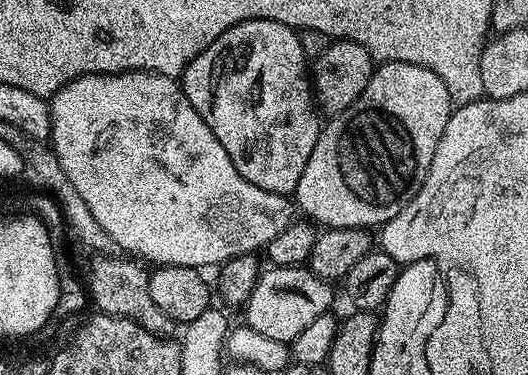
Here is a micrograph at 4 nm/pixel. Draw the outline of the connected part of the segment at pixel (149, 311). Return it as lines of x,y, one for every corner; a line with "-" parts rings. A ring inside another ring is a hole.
102,255
97,260
98,262
90,269
90,281
88,277
88,297
92,305
95,305
93,308
97,312
107,313
113,317
132,319
140,327
144,327
148,331
159,335
173,334
173,329
176,329
175,322
170,321
168,315
164,315
164,311
160,311
156,307
156,303
152,303
152,295
148,291
150,273
148,272
147,266
141,260
131,259
126,255

